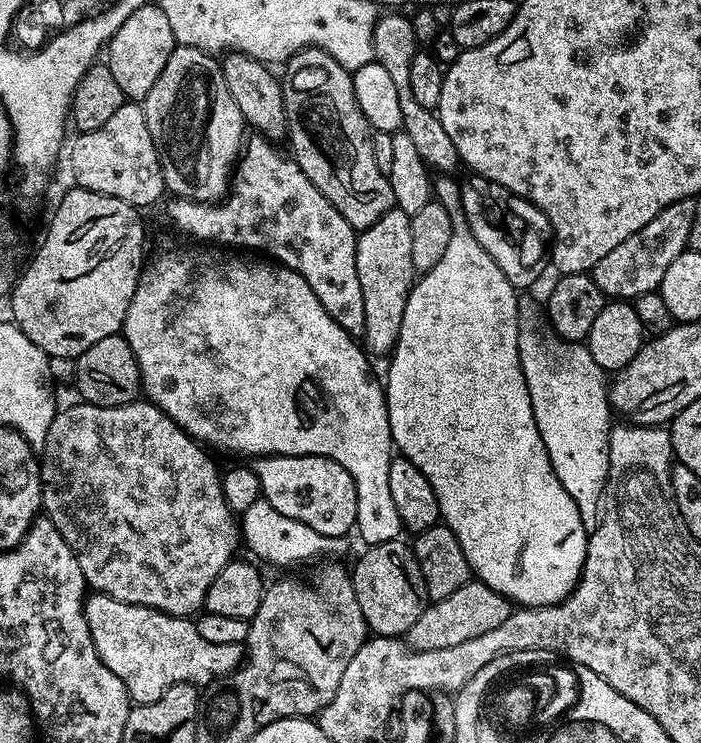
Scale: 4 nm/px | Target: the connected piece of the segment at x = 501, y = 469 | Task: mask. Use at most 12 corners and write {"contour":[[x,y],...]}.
{"contour":[[463,214],[413,283],[395,451],[472,575],[561,604],[589,529]]}

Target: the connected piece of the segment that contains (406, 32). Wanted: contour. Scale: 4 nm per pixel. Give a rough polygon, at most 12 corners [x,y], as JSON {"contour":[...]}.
{"contour":[[411,19],[374,26],[374,60],[398,89],[403,131],[433,173],[461,167],[439,115],[410,91]]}

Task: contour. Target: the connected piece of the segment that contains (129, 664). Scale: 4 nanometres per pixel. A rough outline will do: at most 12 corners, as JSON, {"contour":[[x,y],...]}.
{"contour":[[99,594],[84,613],[133,705],[246,659],[195,623]]}

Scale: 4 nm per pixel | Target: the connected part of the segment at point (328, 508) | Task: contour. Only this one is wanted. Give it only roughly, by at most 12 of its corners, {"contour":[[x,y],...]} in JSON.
{"contour":[[262,456],[263,499],[322,536],[362,510],[354,478],[325,456]]}

